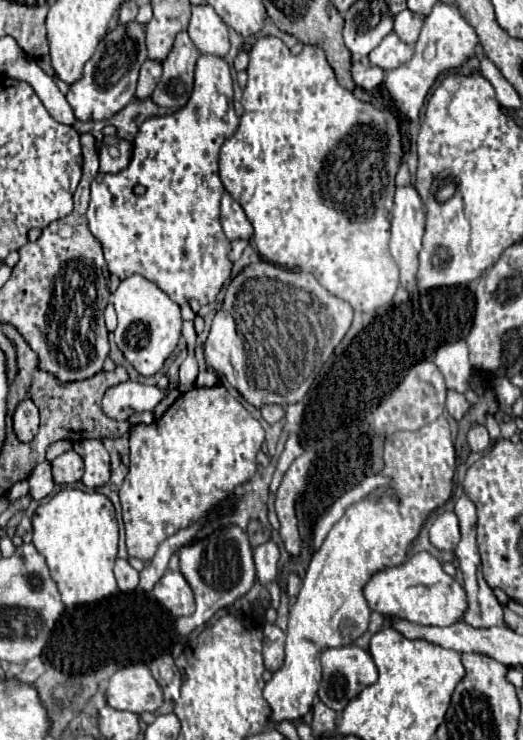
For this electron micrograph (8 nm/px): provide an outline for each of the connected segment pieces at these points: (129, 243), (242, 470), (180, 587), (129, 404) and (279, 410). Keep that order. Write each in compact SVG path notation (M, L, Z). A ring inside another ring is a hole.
M200 55L196 61L194 91L186 107L176 111L176 115L146 119L134 139L134 155L126 171L114 175L98 173L92 181L92 199L86 217L92 235L104 249L110 273L118 279L142 275L156 283L178 305L188 303L192 297L202 305L212 303L216 301L222 285L230 279L232 263L226 257L230 241L220 227L220 197L224 193L224 185L218 175L218 153L222 143L238 129L238 117L228 113L232 95L228 63L222 57ZM136 185L142 185L146 191L136 195Z
M194 387L182 393L160 419L134 427L130 433L130 471L120 487L128 555L150 561L164 541L164 533L172 535L196 523L240 483L248 481L256 473L256 453L262 441L262 425L224 387Z
M166 571L166 575L154 585L152 595L174 615L186 617L194 613L194 593L180 571Z
M126 381L126 383L120 383L116 387L110 387L102 399L102 407L104 407L104 413L116 421L124 421L128 419L132 413L138 413L138 411L152 411L170 391L172 387L168 389L160 389L158 385L146 385L146 383L132 383L132 381Z
M264 405L260 411L262 411L262 417L266 423L278 423L286 417L286 411L282 405Z

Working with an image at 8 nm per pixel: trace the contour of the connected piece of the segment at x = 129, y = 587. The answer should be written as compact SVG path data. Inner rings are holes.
M116 559L114 575L120 591L134 591L138 587L138 571L124 559Z

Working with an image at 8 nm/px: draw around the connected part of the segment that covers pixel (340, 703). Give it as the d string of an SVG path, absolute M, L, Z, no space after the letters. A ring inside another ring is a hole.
M358 645L326 649L322 653L322 673L324 673L324 679L320 683L318 697L324 705L328 705L334 711L342 711L352 697L356 697L364 687L372 685L378 679L378 669L376 669L370 653L360 649Z

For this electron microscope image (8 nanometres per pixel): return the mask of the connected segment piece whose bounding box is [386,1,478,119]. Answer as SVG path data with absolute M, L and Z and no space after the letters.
M438 1L434 5L432 13L424 19L420 39L416 41L414 57L408 63L400 65L398 69L388 71L388 75L386 75L386 89L390 91L396 109L400 109L400 113L404 113L404 117L416 119L424 105L424 99L426 99L430 87L434 85L434 81L438 79L438 75L470 61L476 55L476 47L478 47L478 35L476 35L474 27L460 15L460 11L454 5L444 5Z

